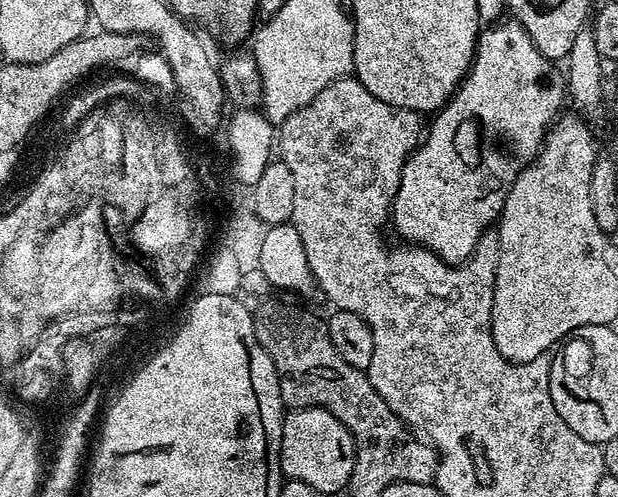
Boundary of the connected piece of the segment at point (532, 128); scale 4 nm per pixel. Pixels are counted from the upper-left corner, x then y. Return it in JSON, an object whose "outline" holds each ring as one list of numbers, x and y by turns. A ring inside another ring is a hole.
{"outline":[[512,17,482,30,477,37,477,51,469,73,447,104,449,128,445,131,445,139,461,166,461,172,454,183,441,183,441,127,437,123,430,127,428,124,417,150,405,162,399,189,393,199,391,227,405,238,402,240,428,247,447,263,460,265,473,254,482,233,500,220,511,185,521,170,537,158,545,141,545,132,562,114,561,106,567,103,567,79,562,68,560,71,557,67,560,66,554,60,543,57,543,53,535,49,527,29]]}

